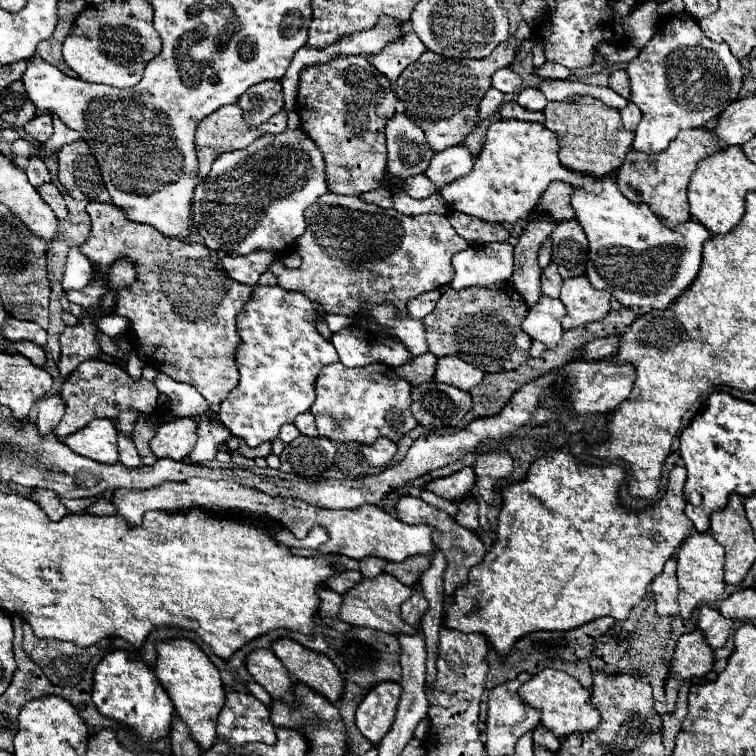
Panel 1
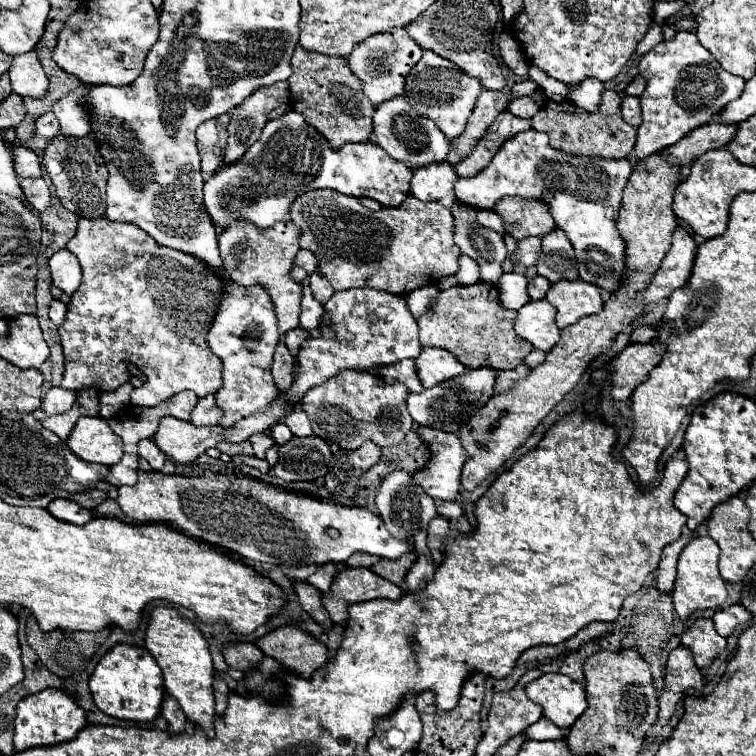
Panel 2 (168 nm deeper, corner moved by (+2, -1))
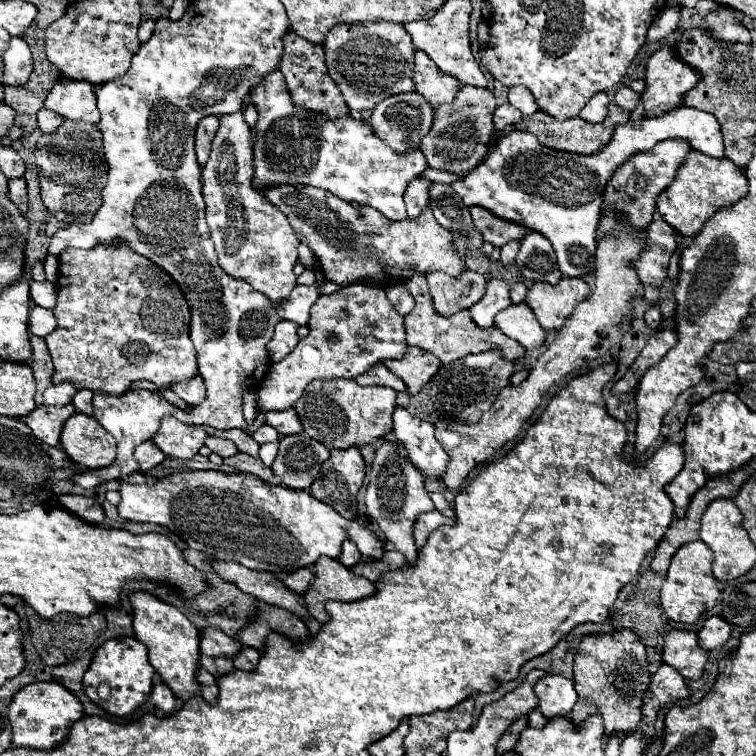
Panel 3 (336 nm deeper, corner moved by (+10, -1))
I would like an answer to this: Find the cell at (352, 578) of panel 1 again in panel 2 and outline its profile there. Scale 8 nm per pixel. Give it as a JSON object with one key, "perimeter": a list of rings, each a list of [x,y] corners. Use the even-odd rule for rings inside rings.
{"perimeter":[[[324,564],[322,568],[316,570],[316,574],[312,574],[312,576],[308,578],[308,582],[310,582],[312,586],[316,586],[320,592],[328,592],[330,586],[332,586],[332,582],[334,582],[336,572],[338,572],[338,566],[336,566],[336,564]]]}

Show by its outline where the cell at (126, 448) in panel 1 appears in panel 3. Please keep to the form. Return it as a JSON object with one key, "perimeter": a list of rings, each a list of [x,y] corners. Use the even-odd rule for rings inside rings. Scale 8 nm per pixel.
{"perimeter":[[[202,470],[202,472],[176,472],[176,474],[170,474],[162,480],[158,480],[156,484],[122,484],[120,488],[120,504],[118,504],[118,514],[124,518],[124,520],[134,520],[134,522],[150,522],[150,524],[160,524],[160,526],[166,526],[170,532],[176,532],[190,548],[194,550],[200,550],[204,552],[206,556],[210,558],[216,558],[216,560],[232,560],[232,562],[238,562],[246,568],[252,568],[252,570],[264,570],[264,572],[272,572],[272,574],[282,574],[282,572],[292,572],[292,570],[298,570],[298,568],[304,568],[304,566],[312,566],[320,556],[328,556],[328,558],[338,558],[340,556],[340,546],[342,542],[348,538],[352,542],[356,542],[358,550],[364,554],[364,556],[370,556],[370,558],[382,558],[384,554],[384,544],[362,524],[358,522],[350,522],[350,520],[344,520],[336,510],[332,510],[332,506],[316,500],[314,496],[310,496],[308,492],[304,490],[292,490],[292,488],[282,488],[282,486],[274,486],[274,484],[268,484],[252,474],[240,474],[240,472],[232,472],[232,474],[226,474],[226,472],[220,472],[220,470]]]}

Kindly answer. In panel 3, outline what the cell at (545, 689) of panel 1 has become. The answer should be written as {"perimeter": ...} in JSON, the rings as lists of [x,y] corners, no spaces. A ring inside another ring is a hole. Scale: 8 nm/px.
{"perimeter":[[[548,674],[542,680],[538,680],[534,692],[540,700],[540,710],[546,718],[568,714],[578,698],[572,680],[560,674]]]}

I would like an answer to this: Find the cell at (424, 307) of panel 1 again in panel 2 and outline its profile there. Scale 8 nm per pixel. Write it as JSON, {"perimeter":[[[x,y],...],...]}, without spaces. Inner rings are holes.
{"perimeter":[[[426,286],[426,288],[418,288],[414,292],[410,292],[406,296],[406,302],[410,306],[410,312],[414,318],[420,318],[422,314],[426,314],[428,306],[432,304],[432,300],[438,296],[438,286]]]}

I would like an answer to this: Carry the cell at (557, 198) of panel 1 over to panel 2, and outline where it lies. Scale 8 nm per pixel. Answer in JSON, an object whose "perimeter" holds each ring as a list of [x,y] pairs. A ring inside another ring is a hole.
{"perimeter":[[[502,198],[494,212],[504,218],[504,228],[516,240],[528,236],[544,236],[556,228],[554,218],[548,210],[548,204],[542,200],[524,200],[524,198]]]}

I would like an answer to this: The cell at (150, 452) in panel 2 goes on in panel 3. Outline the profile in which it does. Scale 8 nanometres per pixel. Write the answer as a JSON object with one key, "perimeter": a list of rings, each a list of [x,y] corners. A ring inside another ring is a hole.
{"perimeter":[[[150,440],[144,442],[144,444],[140,444],[140,446],[136,448],[134,456],[136,456],[138,464],[140,464],[140,472],[148,472],[150,468],[154,468],[156,464],[160,464],[160,462],[166,458],[164,452],[162,452],[160,448],[156,448],[154,442],[150,442]]]}

